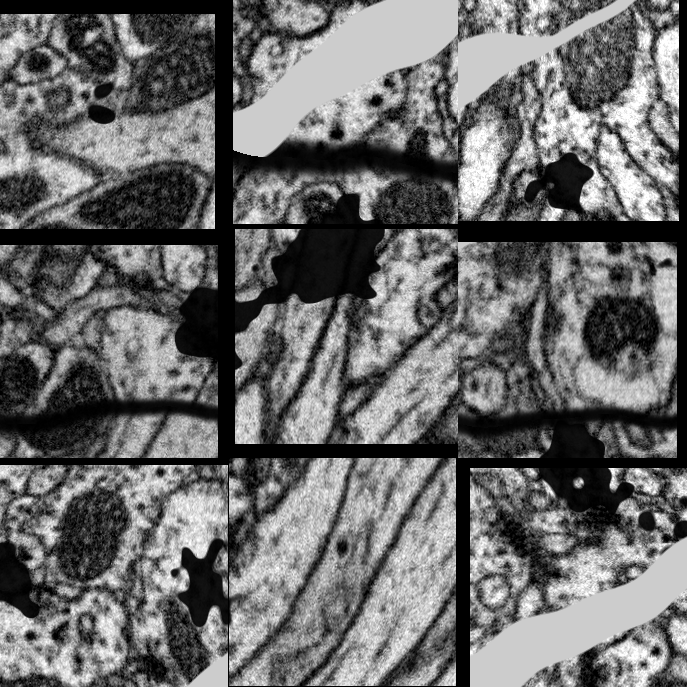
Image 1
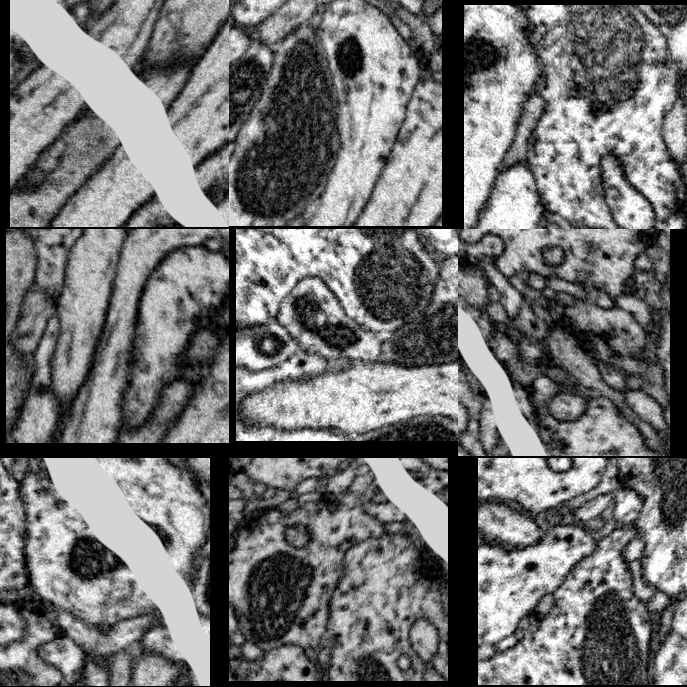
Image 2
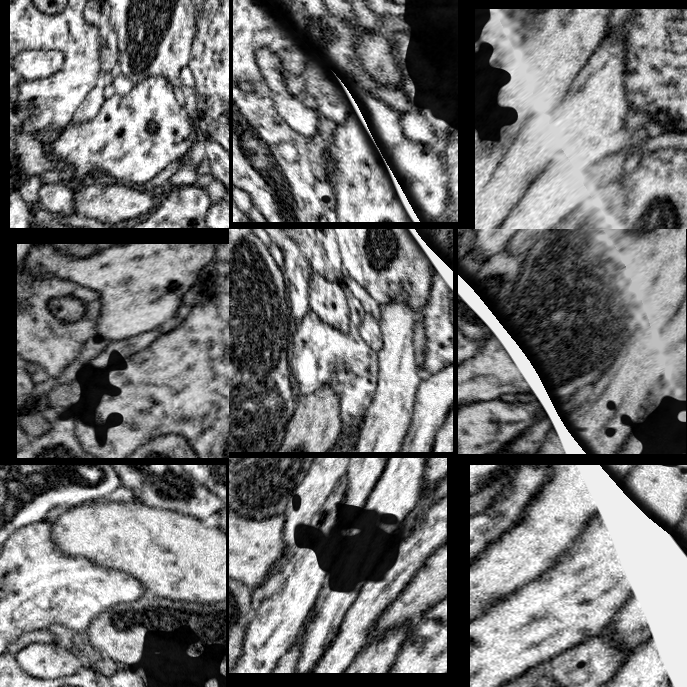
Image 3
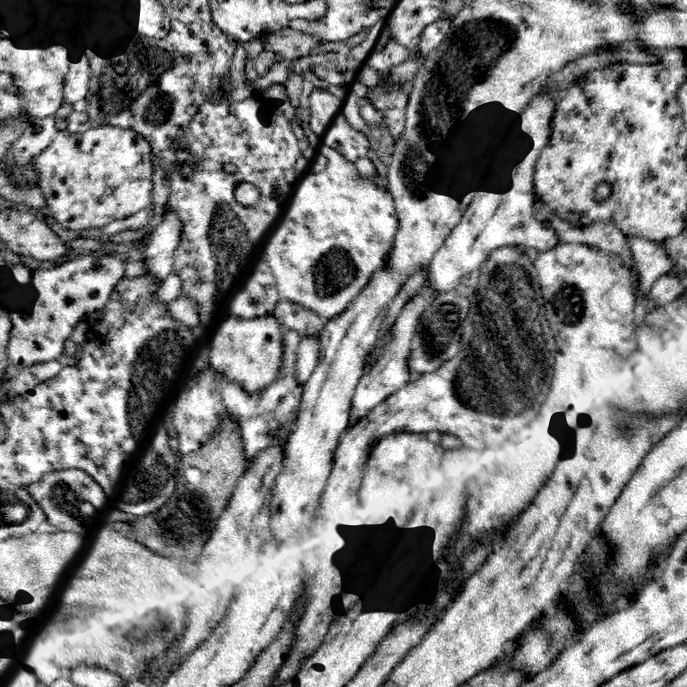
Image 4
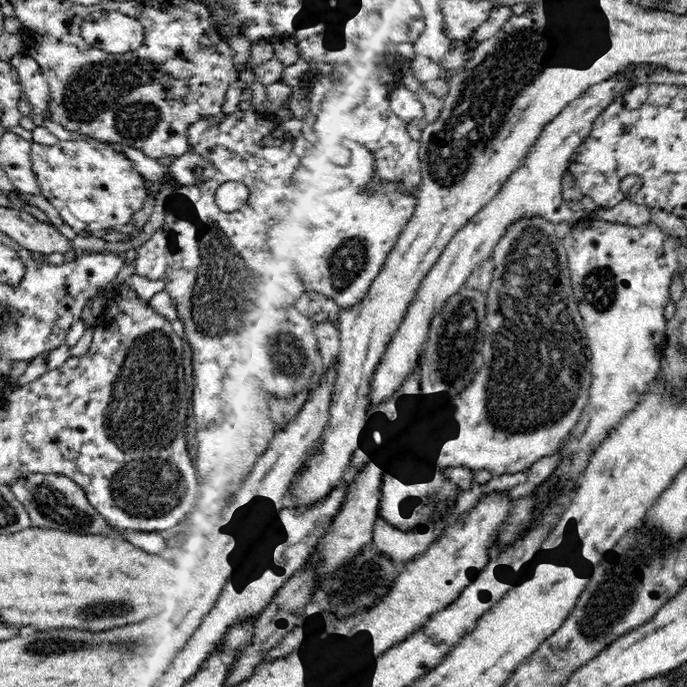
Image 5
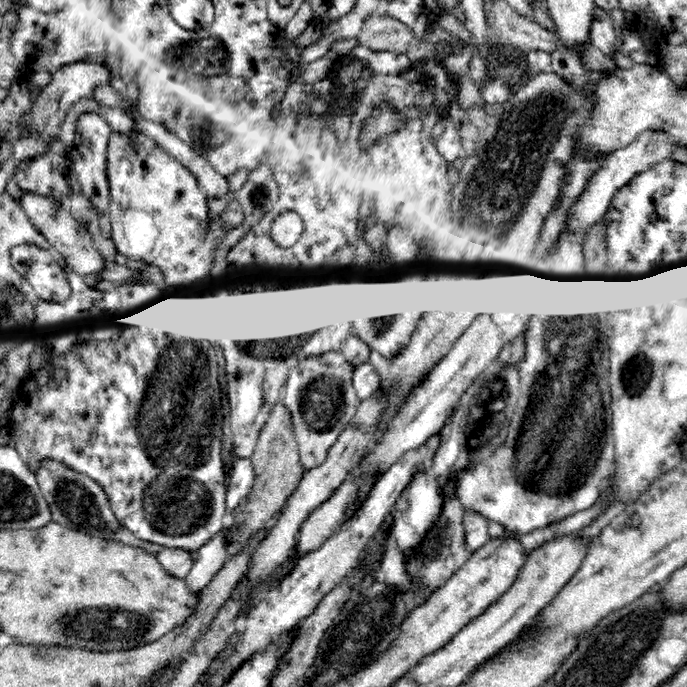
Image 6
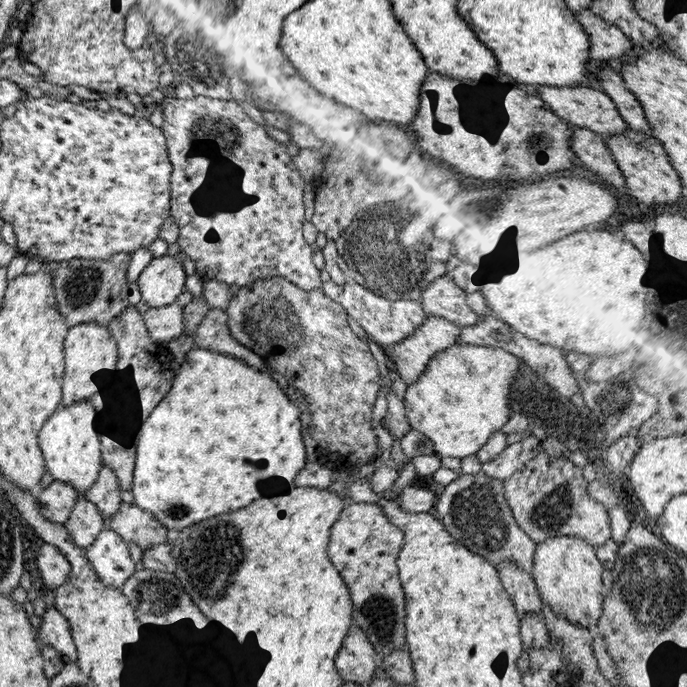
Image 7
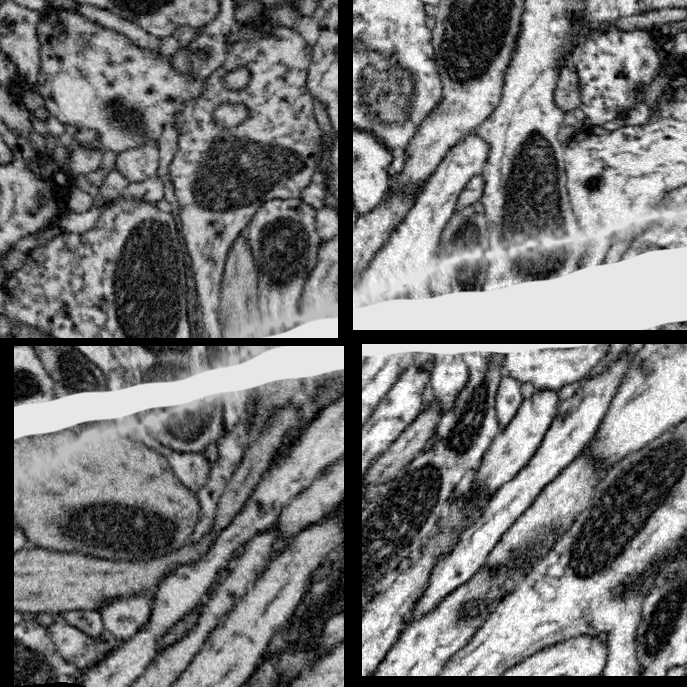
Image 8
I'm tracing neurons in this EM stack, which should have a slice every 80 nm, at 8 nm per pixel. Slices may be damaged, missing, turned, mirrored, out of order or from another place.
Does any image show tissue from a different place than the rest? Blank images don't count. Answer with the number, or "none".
7

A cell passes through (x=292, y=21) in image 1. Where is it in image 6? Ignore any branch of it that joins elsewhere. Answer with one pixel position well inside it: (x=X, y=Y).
(x=78, y=247)

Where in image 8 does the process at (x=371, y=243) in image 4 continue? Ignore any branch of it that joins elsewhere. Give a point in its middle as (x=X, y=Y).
(x=366, y=157)

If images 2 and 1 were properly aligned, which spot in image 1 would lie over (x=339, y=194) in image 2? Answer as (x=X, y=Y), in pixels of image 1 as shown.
(x=122, y=444)

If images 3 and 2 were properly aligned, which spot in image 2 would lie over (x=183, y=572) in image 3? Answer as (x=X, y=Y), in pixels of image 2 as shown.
(x=368, y=408)

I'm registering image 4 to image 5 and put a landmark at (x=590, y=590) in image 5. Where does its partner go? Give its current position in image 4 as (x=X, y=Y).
(x=575, y=574)

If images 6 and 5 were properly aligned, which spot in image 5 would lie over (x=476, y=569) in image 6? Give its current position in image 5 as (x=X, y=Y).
(x=476, y=519)

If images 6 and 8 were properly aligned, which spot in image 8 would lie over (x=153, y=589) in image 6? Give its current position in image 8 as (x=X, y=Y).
(x=172, y=496)

